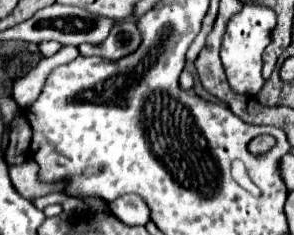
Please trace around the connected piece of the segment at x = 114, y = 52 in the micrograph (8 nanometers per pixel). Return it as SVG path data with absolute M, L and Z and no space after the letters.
M133 18L117 22L115 30L97 46L93 44L83 44L79 46L79 52L83 56L103 56L107 60L119 60L129 54L133 54L141 46L141 32L137 28L137 22Z

